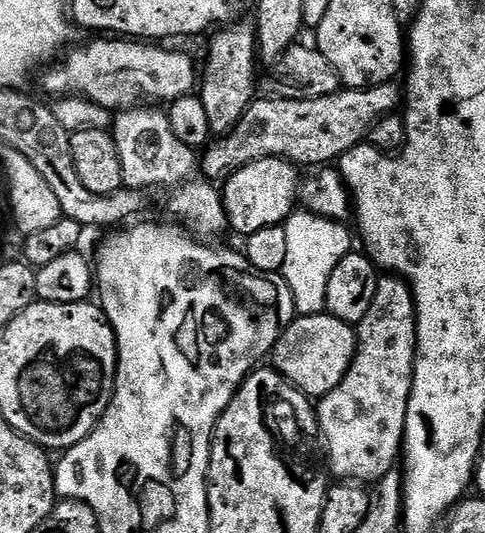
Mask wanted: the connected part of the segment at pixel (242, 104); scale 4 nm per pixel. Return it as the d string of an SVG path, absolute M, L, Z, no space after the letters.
M238 20L224 27L218 28L212 34L213 42L209 45L209 54L205 57L205 69L203 65L203 76L199 81L199 96L203 108L207 110L207 123L210 134L224 135L233 132L239 123L241 116L247 111L247 107L253 104L255 94L253 91L257 83L257 69L259 70L259 58L257 55L257 31L252 20Z

